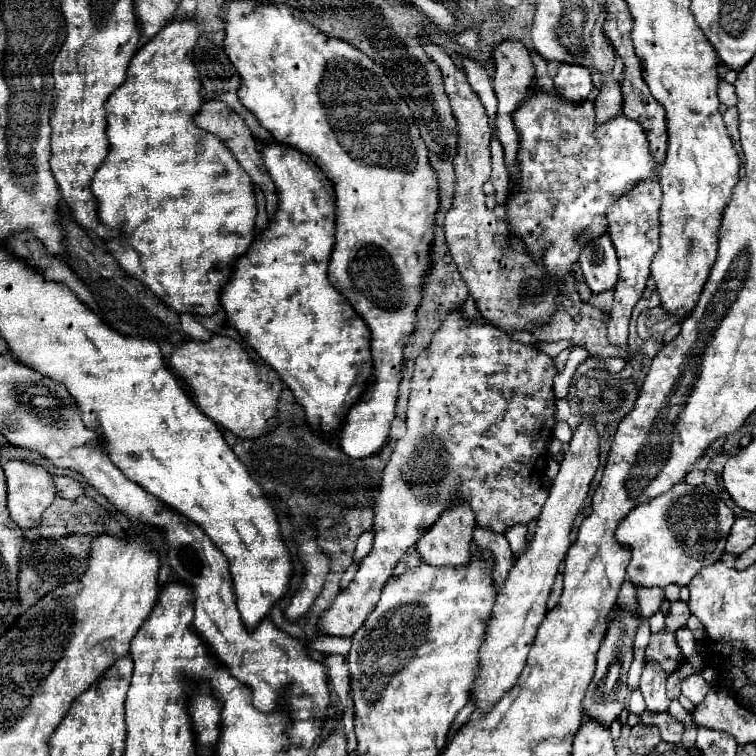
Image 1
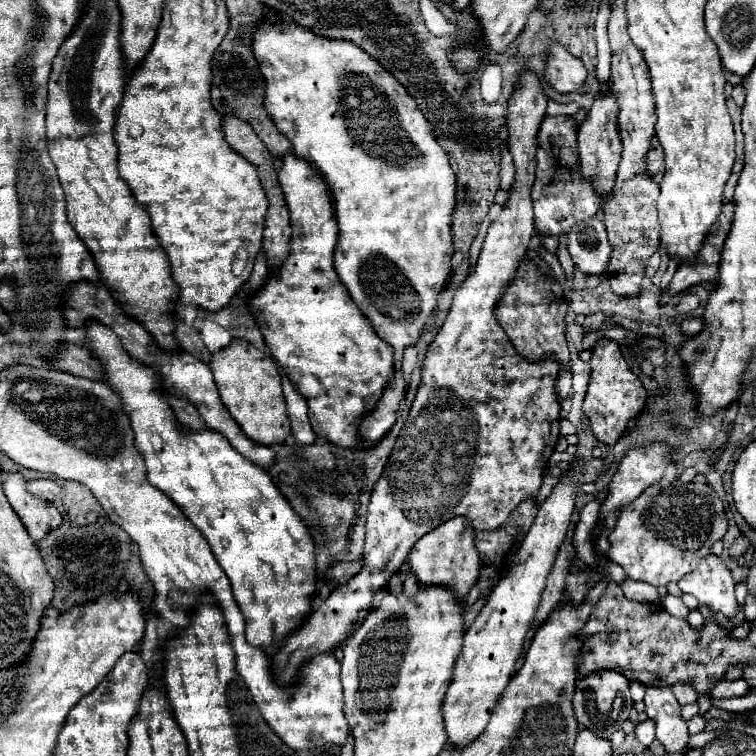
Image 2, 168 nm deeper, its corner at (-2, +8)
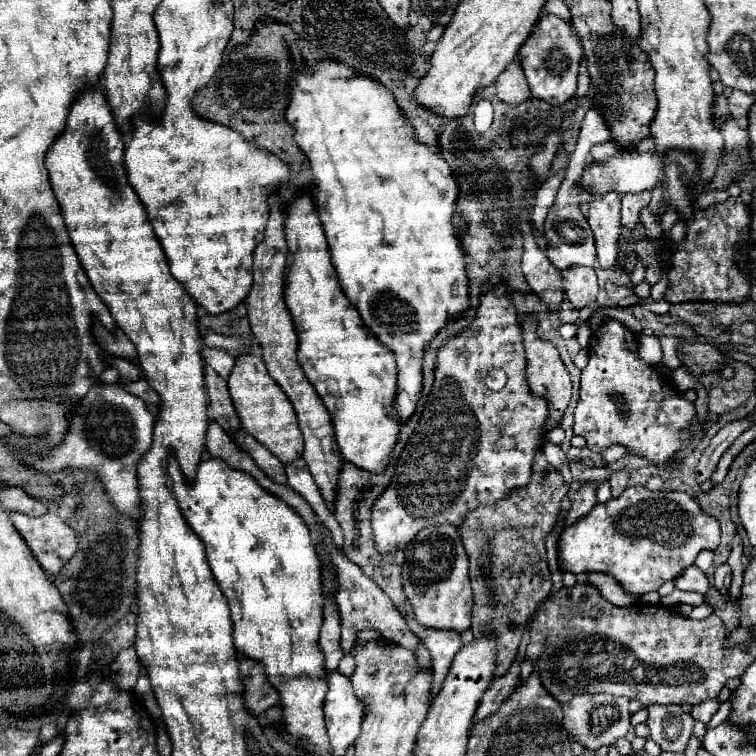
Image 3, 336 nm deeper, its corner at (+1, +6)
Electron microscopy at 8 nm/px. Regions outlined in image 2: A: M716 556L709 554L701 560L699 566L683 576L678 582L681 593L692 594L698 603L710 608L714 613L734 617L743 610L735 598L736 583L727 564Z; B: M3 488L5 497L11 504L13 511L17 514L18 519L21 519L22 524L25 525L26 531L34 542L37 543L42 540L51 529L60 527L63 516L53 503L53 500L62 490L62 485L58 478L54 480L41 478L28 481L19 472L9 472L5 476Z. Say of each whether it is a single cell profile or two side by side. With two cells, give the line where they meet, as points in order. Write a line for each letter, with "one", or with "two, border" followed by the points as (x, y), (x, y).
A: one
B: two, border (28, 481), (27, 488), (31, 492), (52, 501)

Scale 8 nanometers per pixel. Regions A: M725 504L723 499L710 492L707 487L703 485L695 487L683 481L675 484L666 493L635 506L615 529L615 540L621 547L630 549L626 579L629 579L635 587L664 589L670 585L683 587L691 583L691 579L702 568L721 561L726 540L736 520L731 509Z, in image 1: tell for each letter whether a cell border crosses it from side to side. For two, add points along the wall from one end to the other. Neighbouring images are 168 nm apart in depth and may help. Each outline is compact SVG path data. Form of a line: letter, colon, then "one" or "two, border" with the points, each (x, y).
A: one

